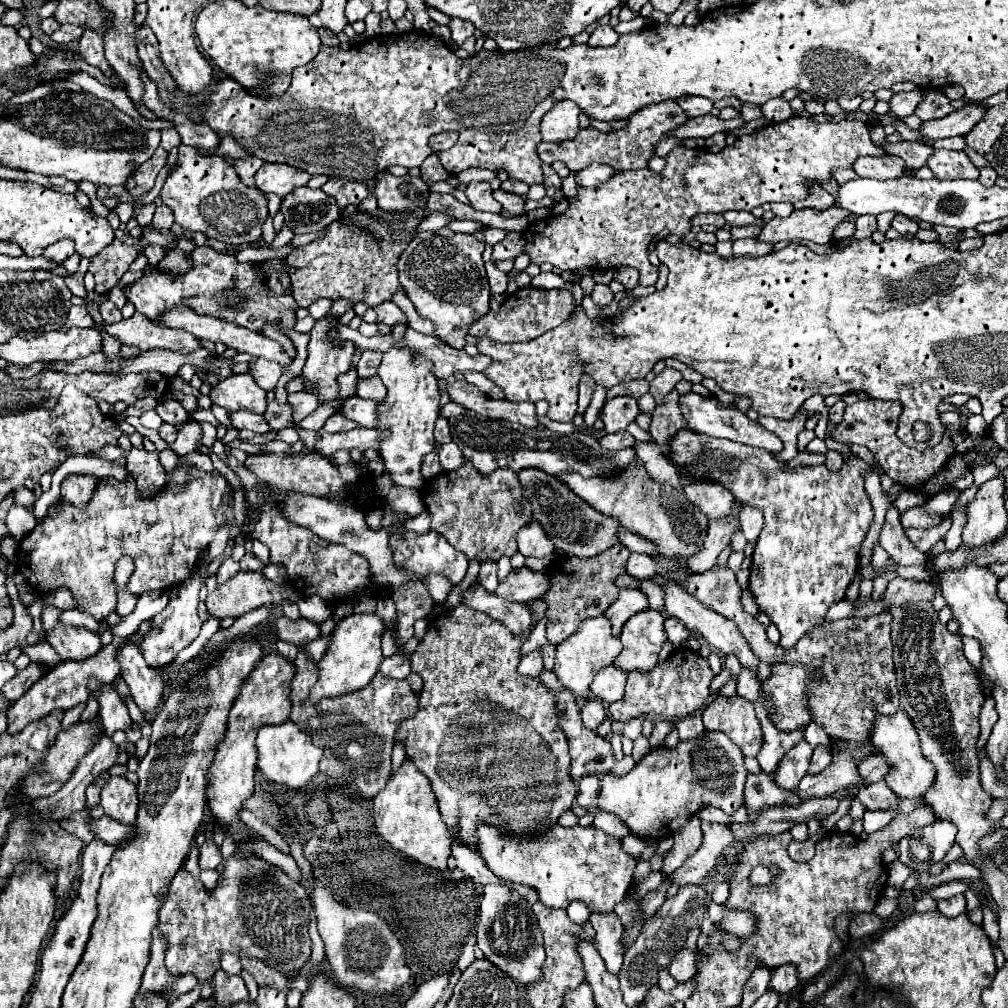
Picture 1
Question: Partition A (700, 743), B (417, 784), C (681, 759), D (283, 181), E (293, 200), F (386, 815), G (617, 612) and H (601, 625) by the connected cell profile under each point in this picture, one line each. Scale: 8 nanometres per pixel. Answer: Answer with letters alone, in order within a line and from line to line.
A C
B F
D
E
G
H

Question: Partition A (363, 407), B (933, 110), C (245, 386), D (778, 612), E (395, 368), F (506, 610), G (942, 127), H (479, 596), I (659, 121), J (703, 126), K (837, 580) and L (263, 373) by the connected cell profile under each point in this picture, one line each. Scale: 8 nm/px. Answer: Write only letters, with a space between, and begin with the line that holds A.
A
B
C
D K
E
F H
G
I
J
L

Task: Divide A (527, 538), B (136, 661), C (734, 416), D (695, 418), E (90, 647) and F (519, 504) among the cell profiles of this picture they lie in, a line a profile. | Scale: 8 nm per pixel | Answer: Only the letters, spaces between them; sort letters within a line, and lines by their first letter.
A
B
C D
E
F

